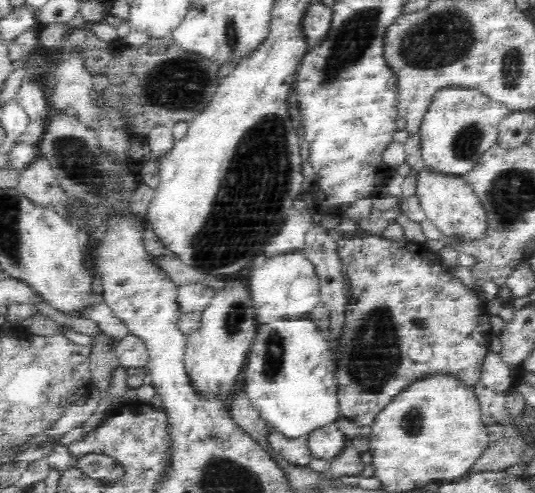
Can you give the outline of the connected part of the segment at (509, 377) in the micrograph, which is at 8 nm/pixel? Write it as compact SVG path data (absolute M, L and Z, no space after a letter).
M489 350L482 363L481 384L495 393L503 394L516 385L514 379L513 371L501 361L499 354Z

